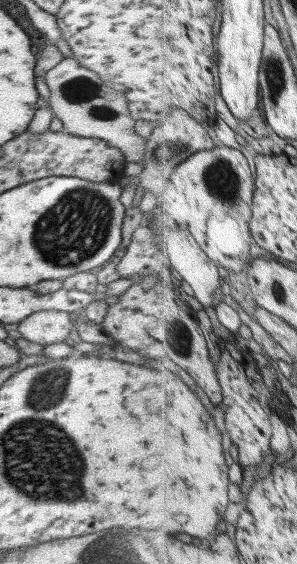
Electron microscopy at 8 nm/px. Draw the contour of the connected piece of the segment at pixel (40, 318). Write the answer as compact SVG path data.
M39 310L17 323L17 332L23 340L47 346L61 343L73 330L69 312Z

